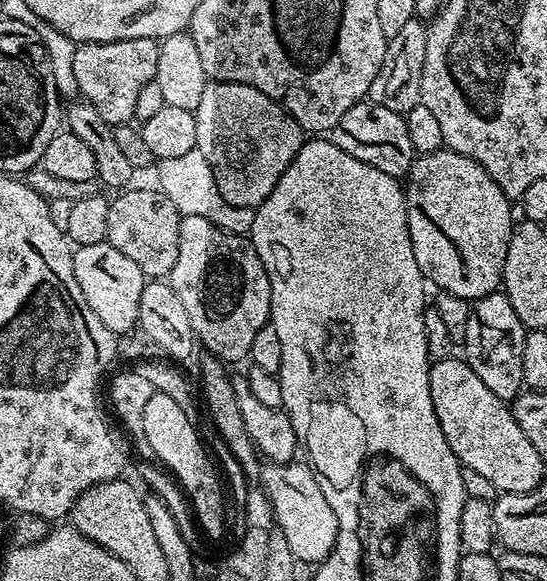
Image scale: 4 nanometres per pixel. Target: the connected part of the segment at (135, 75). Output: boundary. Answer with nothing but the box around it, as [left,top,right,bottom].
[74,38,160,126]

